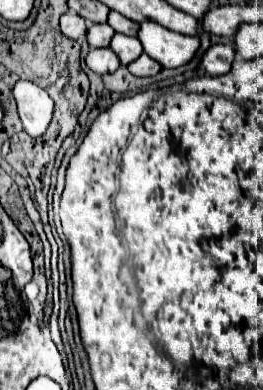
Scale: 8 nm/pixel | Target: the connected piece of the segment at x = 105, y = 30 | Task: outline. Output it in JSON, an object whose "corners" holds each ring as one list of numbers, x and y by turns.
{"corners":[[90,24,86,32,86,40,90,48,102,48,108,46,114,36,114,30,108,24]]}

